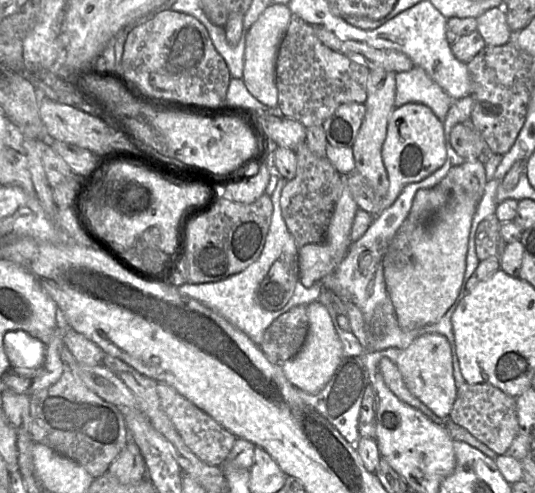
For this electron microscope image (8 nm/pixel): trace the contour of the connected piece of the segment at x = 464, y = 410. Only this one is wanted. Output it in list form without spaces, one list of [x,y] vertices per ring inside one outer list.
[[[464,383],[460,386],[457,389],[457,396],[449,418],[466,428],[498,455],[505,454],[514,438],[519,434],[516,398],[491,384]]]

